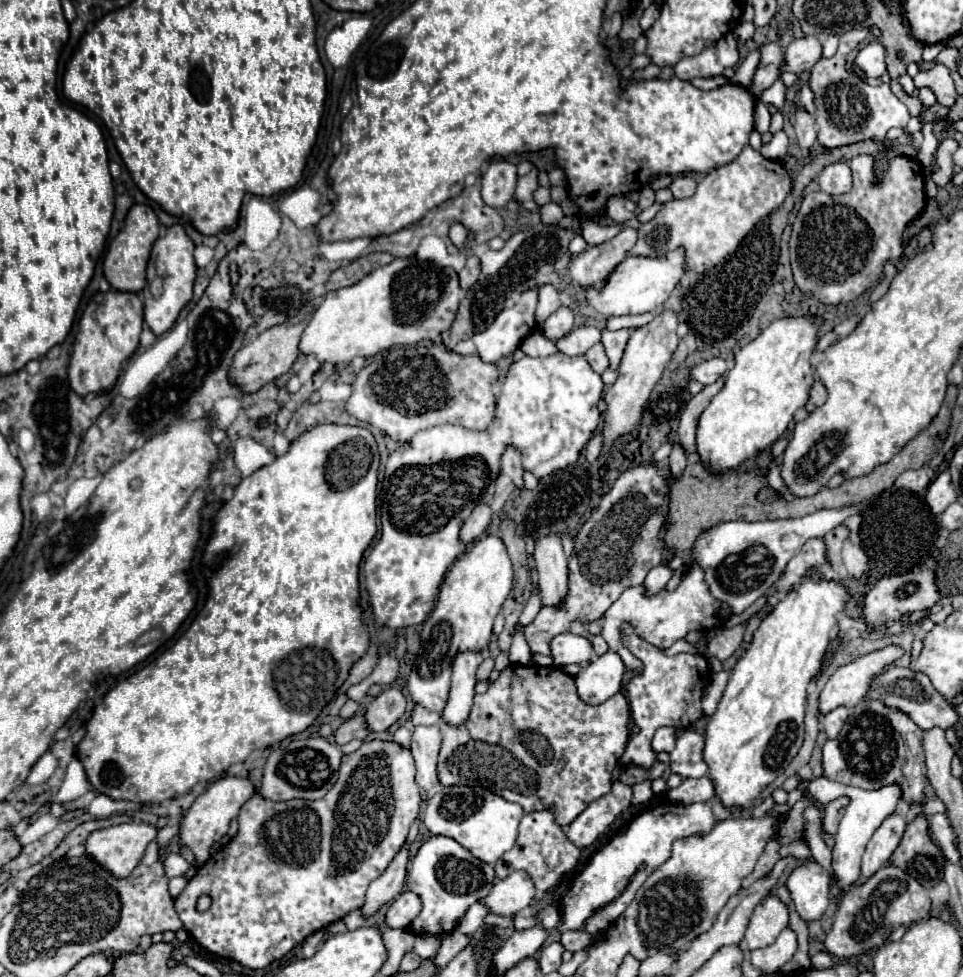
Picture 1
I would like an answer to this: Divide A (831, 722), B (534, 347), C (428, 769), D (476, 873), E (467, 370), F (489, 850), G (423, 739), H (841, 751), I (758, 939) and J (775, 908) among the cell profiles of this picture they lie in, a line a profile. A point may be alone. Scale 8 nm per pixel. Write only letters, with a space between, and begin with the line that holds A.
A
B
C G
D
E
F
H
I J

